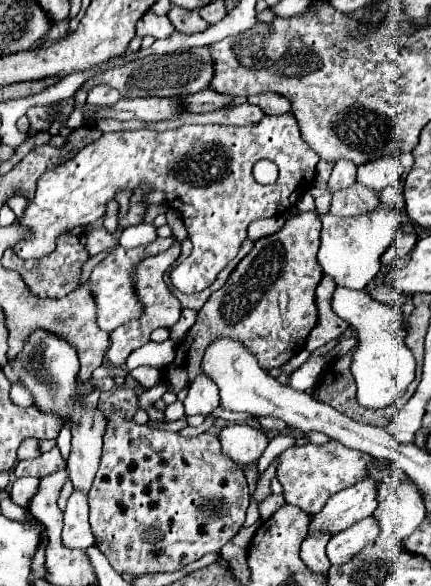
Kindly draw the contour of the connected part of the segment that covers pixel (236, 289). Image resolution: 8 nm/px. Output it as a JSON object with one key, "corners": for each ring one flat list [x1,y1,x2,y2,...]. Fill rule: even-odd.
{"corners":[[311,210,291,216,279,232,255,242,251,252,231,272,229,282,209,296,199,310,195,326,179,344,175,360,163,370,163,378,171,384,173,392,187,388,203,372,203,352,217,336,241,340,257,356,263,370,281,368,305,348,305,338,319,316,315,304,315,288,323,278,317,264,319,230,319,214]]}

